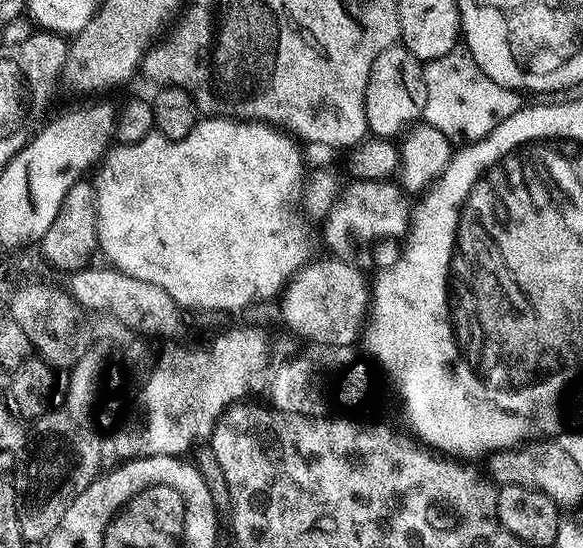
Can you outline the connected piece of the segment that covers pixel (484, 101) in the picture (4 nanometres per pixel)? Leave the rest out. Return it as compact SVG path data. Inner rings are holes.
M453 50L450 54L442 54L442 58L434 58L424 64L424 81L426 82L426 106L422 117L423 123L434 126L453 145L473 144L475 140L485 140L494 129L506 122L510 114L514 114L522 106L521 93L514 88L498 86L494 78L490 78L474 62L472 55L466 50Z

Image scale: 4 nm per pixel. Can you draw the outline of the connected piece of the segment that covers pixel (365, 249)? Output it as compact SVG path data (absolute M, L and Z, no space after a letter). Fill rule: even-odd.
M362 180L353 183L352 190L347 190L333 205L330 213L332 220L332 248L337 257L349 262L355 256L368 260L372 256L372 244L379 240L396 240L407 237L414 219L414 208L399 183L387 180ZM347 192L347 193L346 193Z

